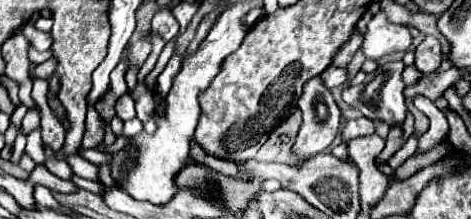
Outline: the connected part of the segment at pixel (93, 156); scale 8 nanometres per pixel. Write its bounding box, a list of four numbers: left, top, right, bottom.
[78,147,110,165]

